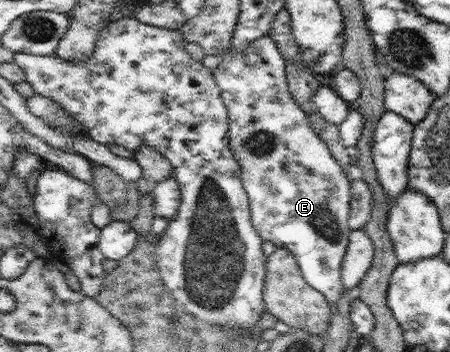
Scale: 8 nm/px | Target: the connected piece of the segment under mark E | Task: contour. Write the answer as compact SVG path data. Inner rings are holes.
M269 35L251 43L241 54L227 51L212 72L228 110L231 151L241 167L241 181L249 197L254 228L262 241L271 241L276 249L287 249L295 257L305 281L313 289L321 291L333 307L344 292L341 265L351 233L348 226L351 182L347 172L332 157L323 139L315 133L310 125L310 117L291 97L286 79L286 59L281 56Z

